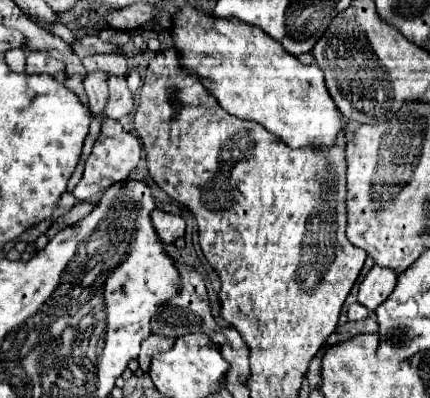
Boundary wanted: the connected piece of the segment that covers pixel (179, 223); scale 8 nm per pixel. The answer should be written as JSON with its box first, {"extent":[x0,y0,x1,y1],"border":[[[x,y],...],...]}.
{"extent":[150,209,186,243],"border":[[[154,209],[150,213],[150,219],[152,219],[152,225],[154,225],[158,237],[164,243],[174,243],[176,239],[184,237],[186,223],[184,223],[184,219],[180,215],[172,215],[172,213],[164,213],[160,209]]]}

